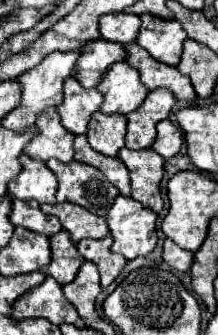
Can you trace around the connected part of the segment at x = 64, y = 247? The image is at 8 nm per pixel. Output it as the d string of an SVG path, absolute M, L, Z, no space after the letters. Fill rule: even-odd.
M66 231L52 235L50 247L52 247L52 263L46 267L46 273L54 277L60 285L68 285L76 277L80 265L84 263L84 257L78 253Z

